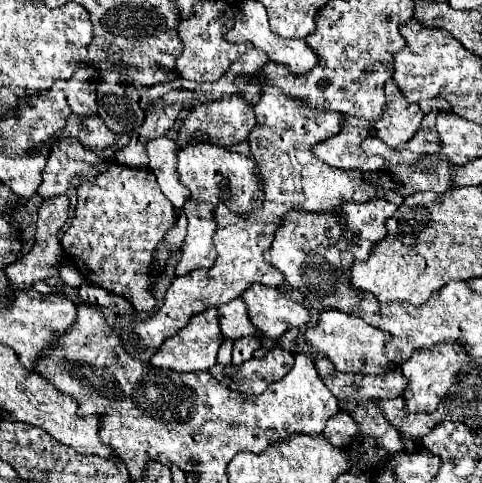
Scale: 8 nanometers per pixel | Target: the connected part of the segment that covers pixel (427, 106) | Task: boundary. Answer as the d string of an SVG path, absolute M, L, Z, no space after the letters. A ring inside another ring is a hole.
M428 98L428 100L420 100L418 104L426 114L428 112L448 112L448 110L452 110L450 104L444 98Z

